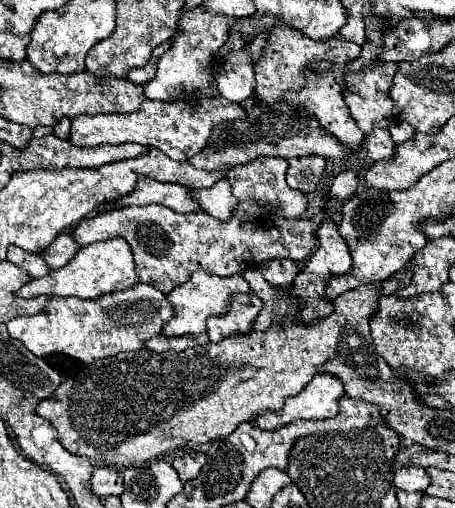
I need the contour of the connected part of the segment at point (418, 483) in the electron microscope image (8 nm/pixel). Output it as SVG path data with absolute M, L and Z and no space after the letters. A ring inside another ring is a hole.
M400 468L396 474L394 474L394 486L398 490L420 490L424 492L430 484L430 478L426 474L424 468Z

